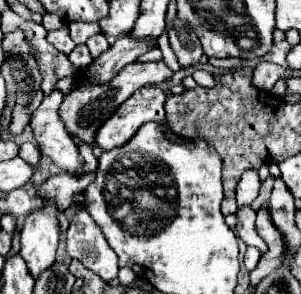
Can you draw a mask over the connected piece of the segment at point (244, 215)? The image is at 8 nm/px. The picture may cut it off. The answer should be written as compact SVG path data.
M245 205L245 207L239 207L239 211L235 215L237 215L237 227L235 229L237 229L239 237L247 245L253 245L257 249L267 249L267 243L255 231L255 211L249 205Z

